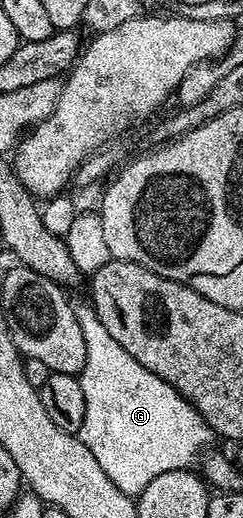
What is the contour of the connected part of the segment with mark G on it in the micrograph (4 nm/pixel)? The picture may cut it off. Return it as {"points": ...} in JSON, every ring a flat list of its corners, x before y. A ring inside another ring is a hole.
{"points":[[95,316,79,317,79,328,83,332,83,344,87,344,87,360,83,364,81,373,81,387,85,411,80,437,97,442,121,442,125,450,117,450,114,454,104,455,103,465,107,476,111,476,111,484,119,488,124,494,136,496,155,480,155,476,163,476,163,472,184,470,192,467,197,457,202,457,201,449,215,438,214,432,203,420,203,416,182,396,171,384,167,384,155,372,143,368,107,328,103,328,103,320]]}

